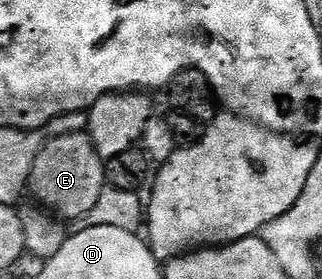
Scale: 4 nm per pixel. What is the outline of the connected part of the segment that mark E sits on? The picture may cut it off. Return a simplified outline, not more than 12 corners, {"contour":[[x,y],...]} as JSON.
{"contour":[[90,133],[48,138],[30,193],[60,220],[86,219],[108,189]]}

